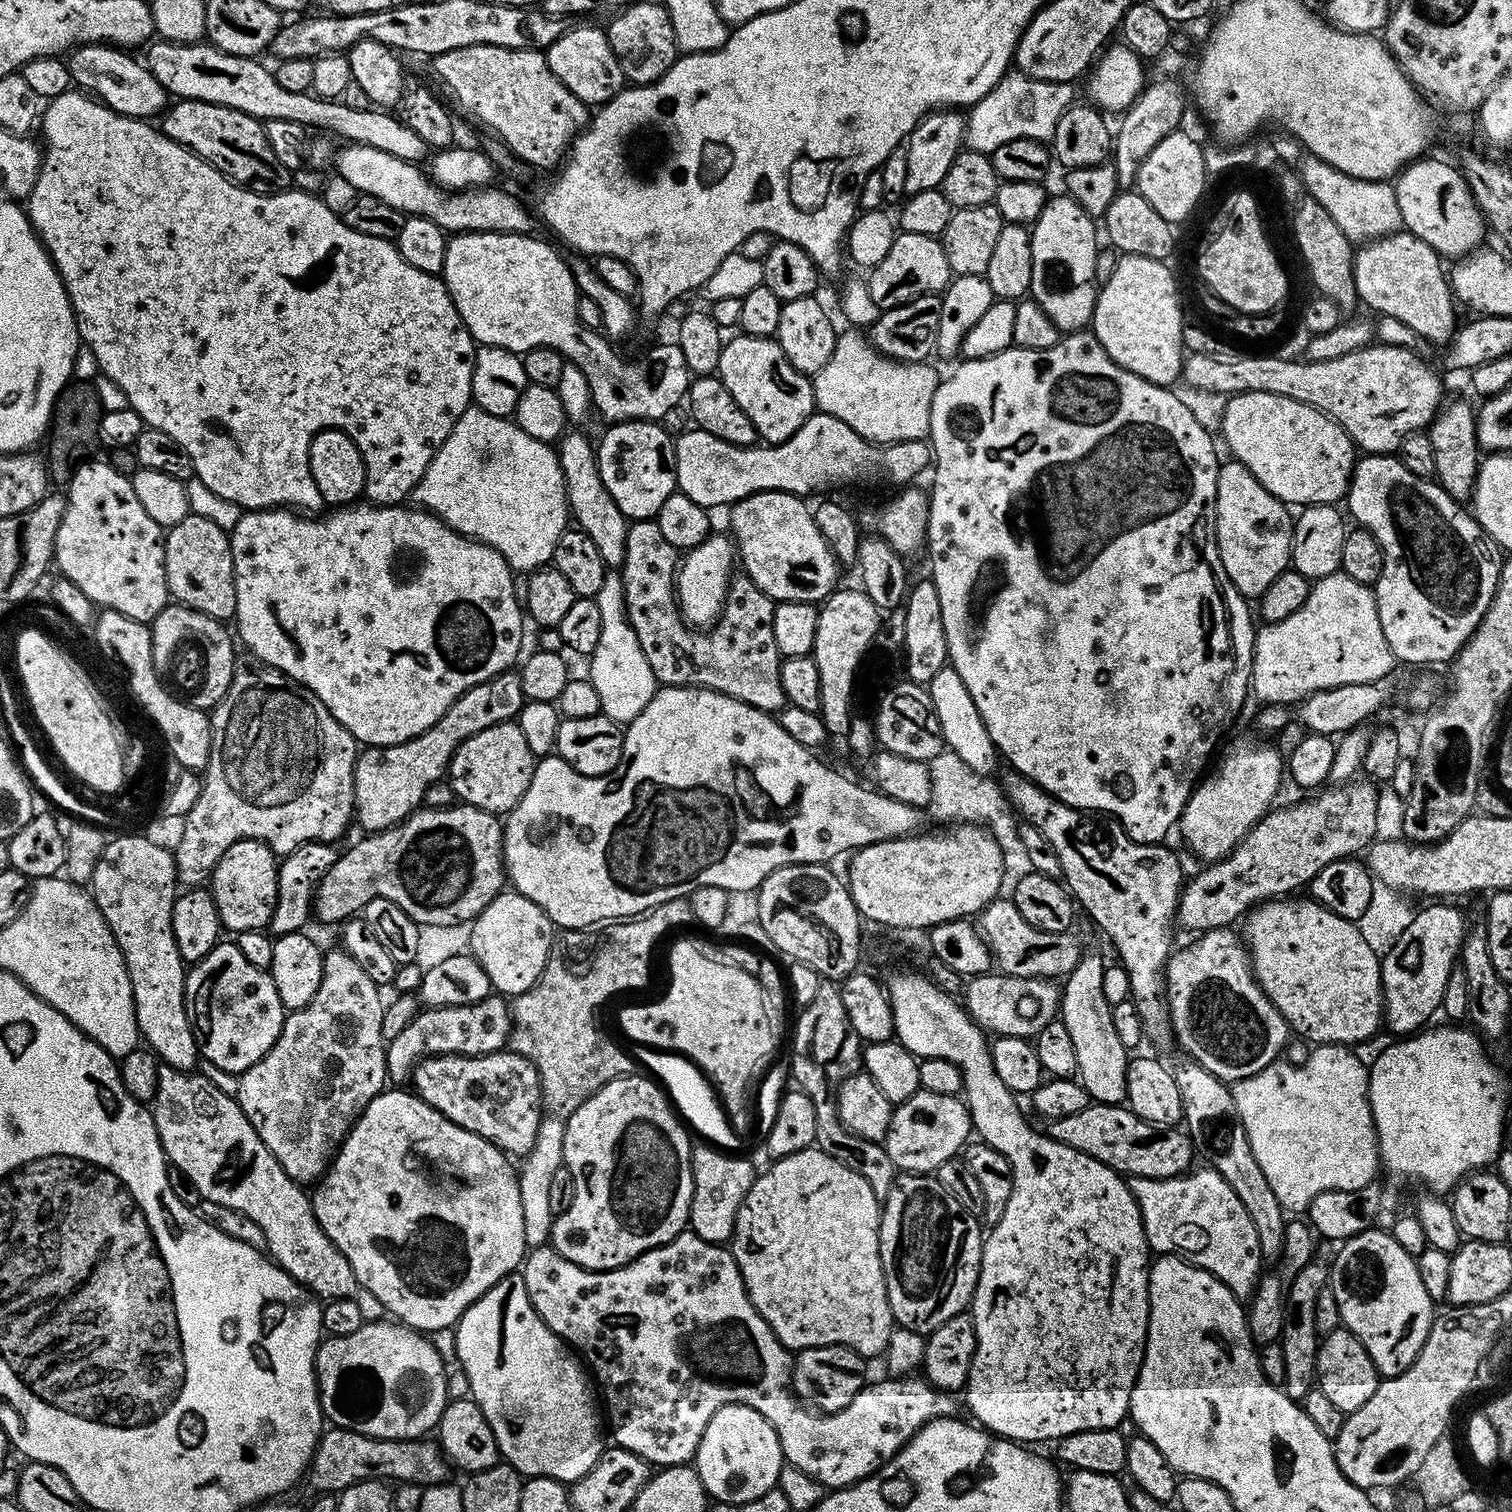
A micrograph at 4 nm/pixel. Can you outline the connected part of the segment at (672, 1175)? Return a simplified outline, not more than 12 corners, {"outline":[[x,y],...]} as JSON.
{"outline":[[620,1076],[564,1126],[550,1246],[593,1272],[689,1227],[684,1133]]}

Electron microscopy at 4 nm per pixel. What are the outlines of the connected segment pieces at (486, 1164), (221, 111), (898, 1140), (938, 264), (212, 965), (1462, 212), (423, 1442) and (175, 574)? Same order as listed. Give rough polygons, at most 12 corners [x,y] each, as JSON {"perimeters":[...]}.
{"perimeters":[[[419,1096],[311,1193],[357,1285],[451,1329],[526,1255],[520,1178]],[[177,99],[165,136],[229,180],[287,191],[293,171],[267,127],[214,102]],[[955,1096],[895,1105],[883,1145],[904,1174],[934,1174],[974,1129]],[[900,230],[867,273],[883,310],[943,293],[952,278],[937,237]],[[234,942],[187,969],[199,1055],[250,1070],[286,1009]],[[1447,159],[1395,177],[1403,227],[1441,257],[1481,247],[1486,221]],[[332,1426],[312,1456],[321,1493],[381,1478],[449,1479],[435,1439],[379,1440]],[[189,514],[164,537],[169,597],[236,614],[229,533]]]}

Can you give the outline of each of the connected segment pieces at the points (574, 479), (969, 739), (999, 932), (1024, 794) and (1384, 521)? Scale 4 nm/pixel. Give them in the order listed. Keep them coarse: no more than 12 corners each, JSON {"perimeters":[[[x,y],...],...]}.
{"perimeters":[[[572,432],[558,455],[575,527],[605,569],[626,558],[629,519],[596,465],[596,448]],[[951,666],[926,687],[947,749],[994,771],[996,746]],[[1011,899],[978,914],[995,967],[1064,978],[1082,955],[1071,931],[1038,930]],[[1015,770],[1007,805],[1116,947],[1149,1037],[1182,874],[1163,843],[1063,804]],[[1364,454],[1347,515],[1378,542],[1382,633],[1455,660],[1502,552],[1396,454]]]}

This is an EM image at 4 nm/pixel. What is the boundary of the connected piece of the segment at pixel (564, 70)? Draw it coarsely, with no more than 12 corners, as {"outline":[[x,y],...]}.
{"outline":[[601,27],[567,29],[546,50],[580,101],[605,104],[626,86]]}

